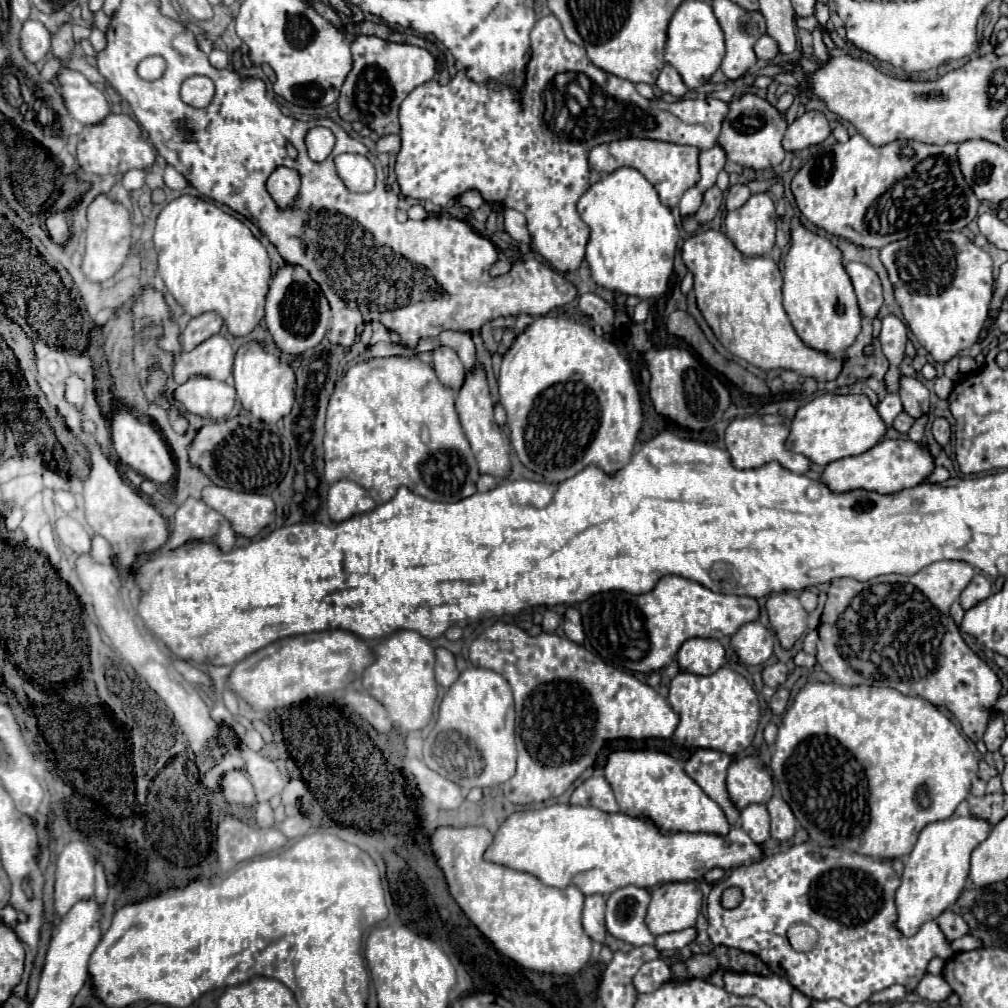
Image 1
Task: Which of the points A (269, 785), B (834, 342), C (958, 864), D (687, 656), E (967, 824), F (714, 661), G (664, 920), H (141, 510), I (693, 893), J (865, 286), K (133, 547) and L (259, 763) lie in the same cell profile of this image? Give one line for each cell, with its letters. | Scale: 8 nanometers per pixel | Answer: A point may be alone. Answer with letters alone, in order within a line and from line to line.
A L
B
C E
D F
G I
H K
J

